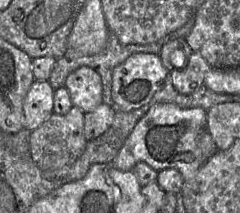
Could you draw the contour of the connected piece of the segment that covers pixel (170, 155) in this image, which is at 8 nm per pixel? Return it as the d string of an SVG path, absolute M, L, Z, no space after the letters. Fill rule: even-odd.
M158 103L136 123L123 146L112 161L121 171L132 171L138 162L145 162L156 171L177 169L184 182L195 177L207 160L197 147L197 138L206 129L207 111L201 107L182 108L173 103Z

